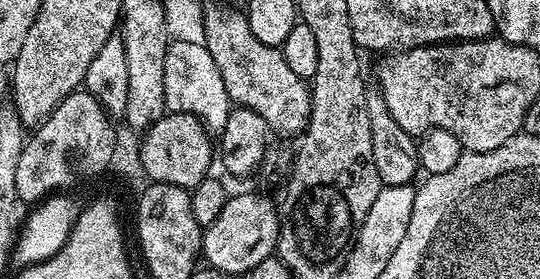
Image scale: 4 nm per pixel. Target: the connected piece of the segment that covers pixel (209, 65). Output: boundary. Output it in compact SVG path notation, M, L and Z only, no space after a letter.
M172 40L165 55L163 82L165 83L163 103L170 112L188 113L198 117L204 129L222 131L225 119L233 108L233 102L225 91L225 79L221 79L221 71L217 71L217 63L213 63L213 55L209 55L206 44Z

